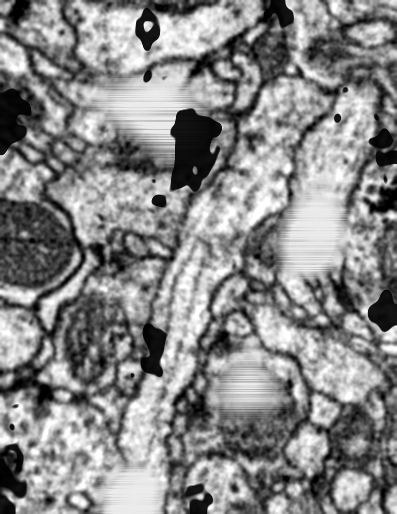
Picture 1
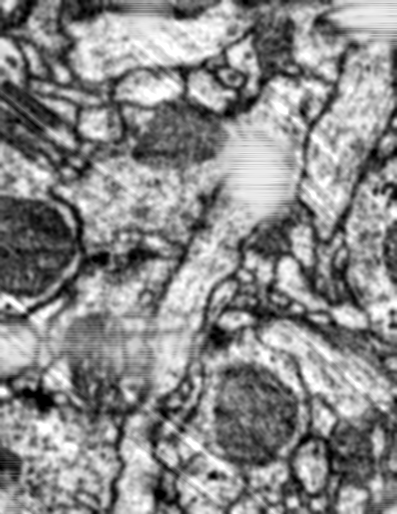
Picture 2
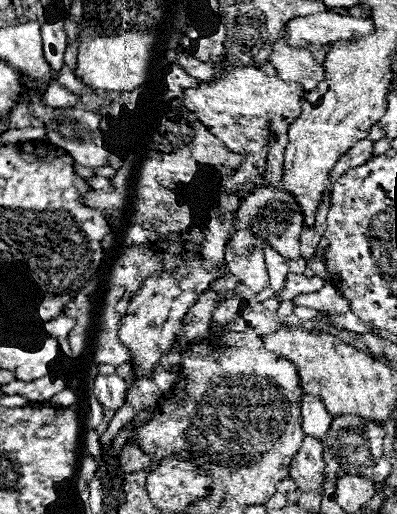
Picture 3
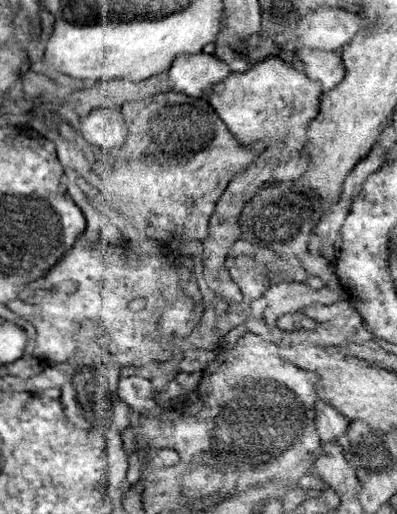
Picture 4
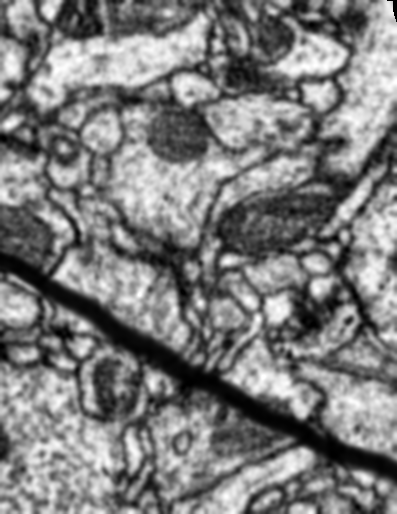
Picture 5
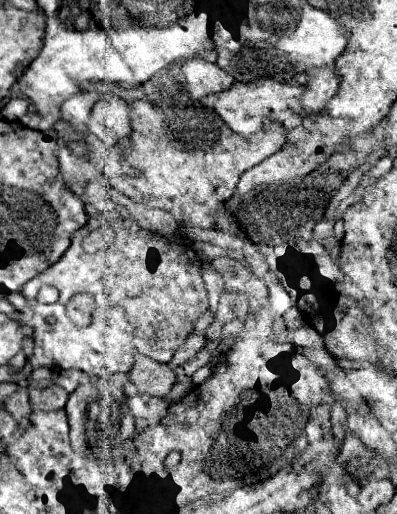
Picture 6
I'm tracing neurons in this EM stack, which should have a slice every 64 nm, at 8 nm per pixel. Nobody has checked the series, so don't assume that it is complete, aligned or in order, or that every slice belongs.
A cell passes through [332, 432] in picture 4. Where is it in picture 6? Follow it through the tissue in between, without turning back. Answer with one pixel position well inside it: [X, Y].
[318, 425]

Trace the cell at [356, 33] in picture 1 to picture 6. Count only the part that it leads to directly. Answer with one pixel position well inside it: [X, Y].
[250, 54]

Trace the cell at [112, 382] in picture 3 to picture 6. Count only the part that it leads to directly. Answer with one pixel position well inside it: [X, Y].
[148, 411]

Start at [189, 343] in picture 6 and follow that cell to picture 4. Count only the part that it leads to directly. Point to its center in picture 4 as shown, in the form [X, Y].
[203, 336]

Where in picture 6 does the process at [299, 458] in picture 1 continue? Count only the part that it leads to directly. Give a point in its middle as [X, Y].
[346, 511]

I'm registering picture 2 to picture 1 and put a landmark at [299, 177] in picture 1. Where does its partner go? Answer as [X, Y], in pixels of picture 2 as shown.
[307, 175]

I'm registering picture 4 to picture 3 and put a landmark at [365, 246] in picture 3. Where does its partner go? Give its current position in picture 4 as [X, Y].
[383, 259]

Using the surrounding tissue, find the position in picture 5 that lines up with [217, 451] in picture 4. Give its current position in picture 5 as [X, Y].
[225, 432]

